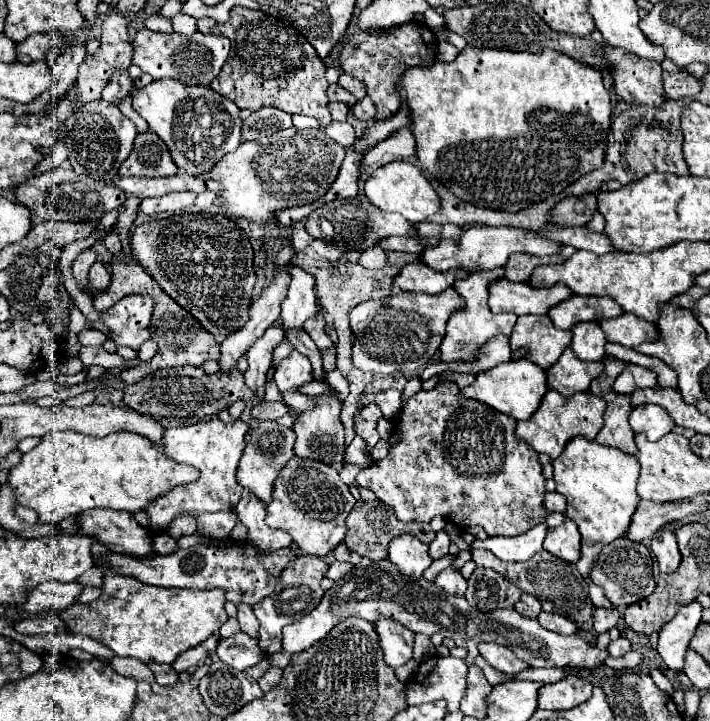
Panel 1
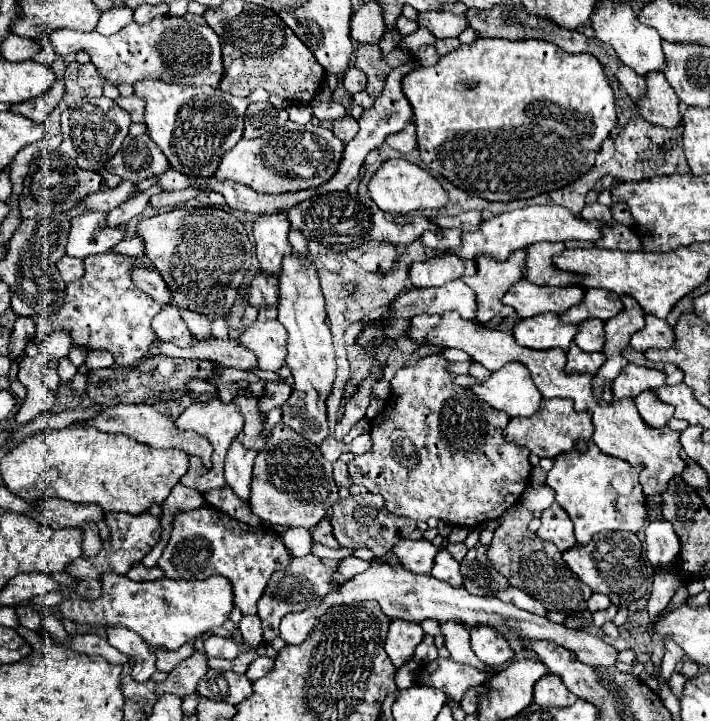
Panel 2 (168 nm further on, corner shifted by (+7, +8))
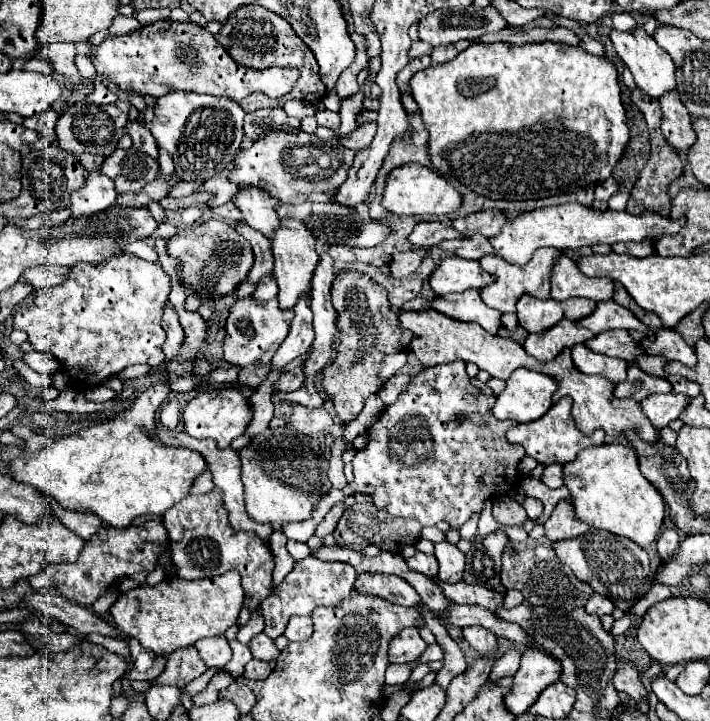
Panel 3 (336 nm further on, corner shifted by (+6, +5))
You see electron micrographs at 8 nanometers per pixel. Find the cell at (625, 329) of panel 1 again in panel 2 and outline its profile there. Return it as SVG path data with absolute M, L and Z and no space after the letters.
M645 316L645 328L635 332L629 340L633 350L647 350L647 348L671 348L673 344L673 328L655 316Z

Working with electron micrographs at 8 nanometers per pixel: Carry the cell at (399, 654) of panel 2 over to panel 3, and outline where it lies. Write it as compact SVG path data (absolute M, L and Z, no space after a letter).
M406 627L392 639L388 647L390 663L410 663L418 659L426 647L428 645L420 637L420 631L416 627Z

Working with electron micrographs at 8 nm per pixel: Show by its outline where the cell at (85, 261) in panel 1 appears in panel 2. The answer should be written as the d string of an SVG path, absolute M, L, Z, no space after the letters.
M83 212L71 220L67 254L85 258L95 252L107 252L125 238L121 228L105 226L105 212Z

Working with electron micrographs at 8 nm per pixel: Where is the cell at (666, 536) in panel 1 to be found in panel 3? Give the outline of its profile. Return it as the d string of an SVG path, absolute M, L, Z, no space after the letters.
M664 529L660 535L658 535L658 541L656 541L656 547L658 547L658 555L662 557L662 561L670 559L676 551L676 547L680 545L680 537L674 529Z

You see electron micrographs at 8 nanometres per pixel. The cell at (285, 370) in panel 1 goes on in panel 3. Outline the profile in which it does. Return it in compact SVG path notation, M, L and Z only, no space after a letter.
M254 297L238 299L226 317L226 337L224 337L224 355L222 359L236 367L256 365L256 363L270 363L280 343L286 339L290 321L294 317L292 309L280 309L278 299L272 301L256 301Z

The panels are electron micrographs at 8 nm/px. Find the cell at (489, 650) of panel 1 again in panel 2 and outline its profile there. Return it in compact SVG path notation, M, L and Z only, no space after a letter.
M487 626L471 630L471 648L477 658L489 666L503 666L513 658L513 652L503 636Z

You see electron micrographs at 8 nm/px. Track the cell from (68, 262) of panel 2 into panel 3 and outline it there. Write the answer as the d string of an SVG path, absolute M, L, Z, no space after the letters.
M40 265L40 267L26 269L22 277L34 287L54 287L62 283L62 279L66 279L66 271L68 269L58 267L58 265Z

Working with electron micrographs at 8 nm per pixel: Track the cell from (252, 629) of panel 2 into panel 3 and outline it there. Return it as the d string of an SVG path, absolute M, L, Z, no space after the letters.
M264 633L254 635L252 641L248 643L248 647L250 647L254 659L262 659L262 661L276 661L276 657L278 657L278 653L280 653L280 651L276 649L274 641L266 639Z

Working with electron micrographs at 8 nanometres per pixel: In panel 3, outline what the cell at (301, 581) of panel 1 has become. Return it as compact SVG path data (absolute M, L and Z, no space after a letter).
M312 555L302 561L296 561L296 567L282 581L282 587L276 587L262 603L262 613L266 619L264 633L270 639L276 639L284 633L290 617L310 615L320 605L340 603L340 599L352 591L354 581L356 581L356 573L354 573L354 567L350 567L348 563L328 563L328 561L320 561Z

